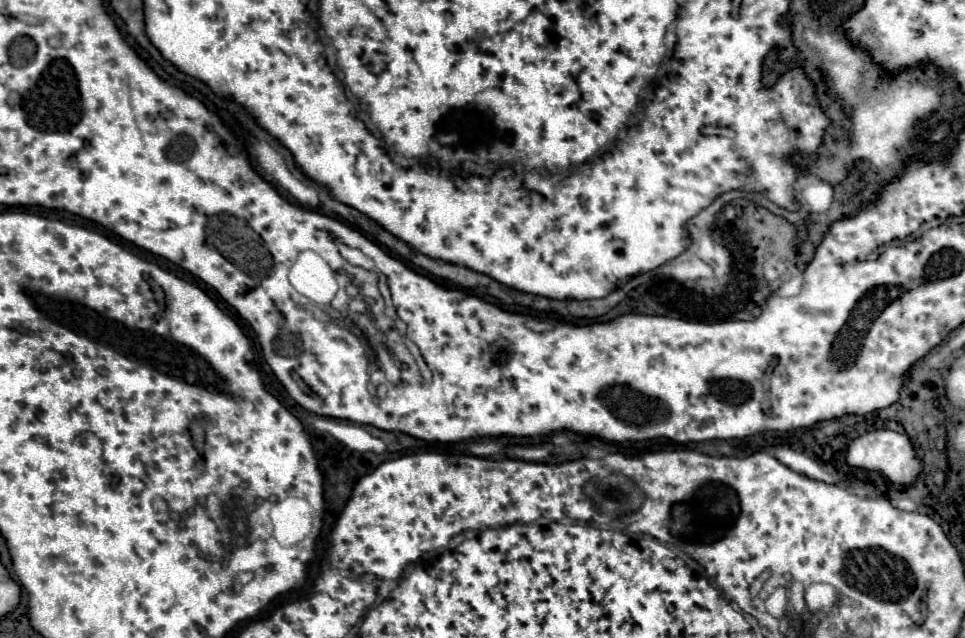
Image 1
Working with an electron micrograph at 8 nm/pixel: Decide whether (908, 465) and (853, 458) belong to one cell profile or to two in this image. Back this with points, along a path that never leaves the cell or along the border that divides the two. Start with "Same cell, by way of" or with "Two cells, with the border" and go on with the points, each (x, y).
Same cell, by way of (880, 461)

